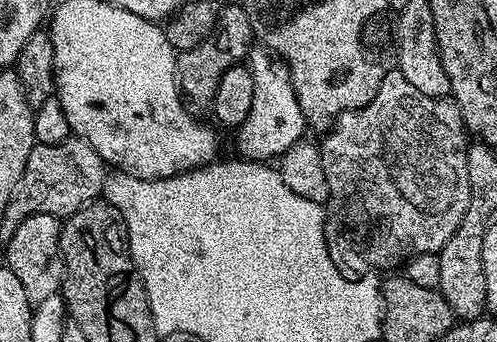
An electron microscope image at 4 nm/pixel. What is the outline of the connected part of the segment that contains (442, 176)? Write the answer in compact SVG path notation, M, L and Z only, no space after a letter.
M394 69L387 73L387 77L383 77L383 81L379 85L379 93L375 93L375 97L371 97L371 101L366 107L343 112L340 117L334 119L332 127L324 132L322 139L325 140L320 140L319 146L329 190L328 210L331 212L332 222L333 219L337 222L342 237L349 242L350 249L363 262L370 263L373 267L385 267L392 259L397 259L400 255L412 257L441 252L443 245L447 245L451 233L455 233L455 229L459 229L459 221L463 221L463 213L467 213L467 201L471 201L471 185L467 177L467 153L469 152L467 132L461 110L457 108L452 98L432 99L427 97L423 93L419 93L419 89L415 89L415 85L411 85L411 81L407 81L407 77L403 77L401 71Z

